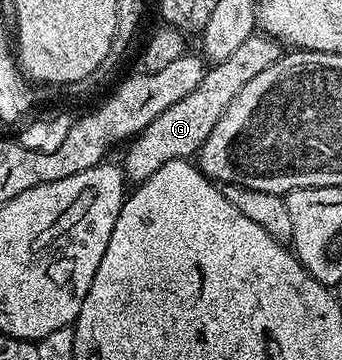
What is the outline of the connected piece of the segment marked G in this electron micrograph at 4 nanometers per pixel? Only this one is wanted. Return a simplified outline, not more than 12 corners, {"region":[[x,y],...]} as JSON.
{"region":[[252,35],[136,133],[126,180],[191,159],[225,107],[281,55]]}

